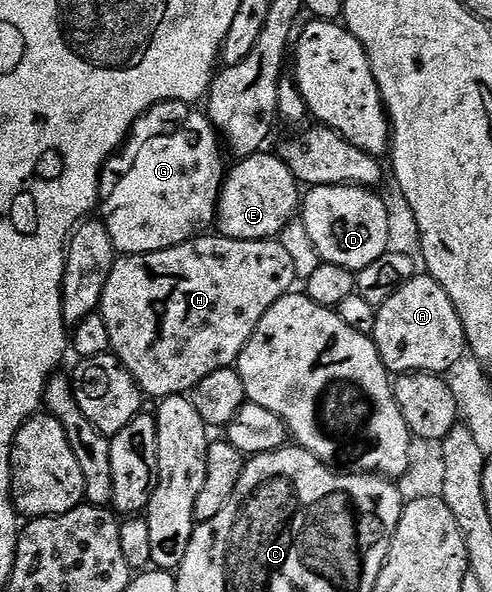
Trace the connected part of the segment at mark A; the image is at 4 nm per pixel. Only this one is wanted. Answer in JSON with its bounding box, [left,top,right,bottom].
[372,275,467,375]

